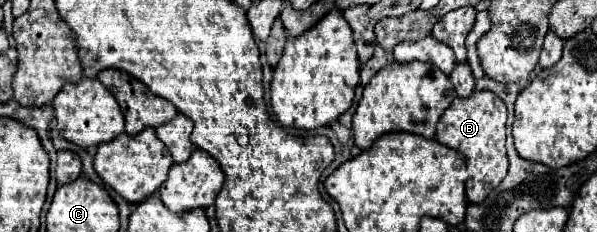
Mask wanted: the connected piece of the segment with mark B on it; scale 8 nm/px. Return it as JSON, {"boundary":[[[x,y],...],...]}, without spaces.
{"boundary":[[[475,90],[469,98],[455,98],[451,106],[443,112],[435,140],[449,148],[459,150],[465,156],[467,180],[465,193],[467,202],[479,204],[487,198],[491,190],[495,190],[507,174],[507,152],[505,152],[505,120],[507,108],[503,100],[499,100],[493,92]]]}

